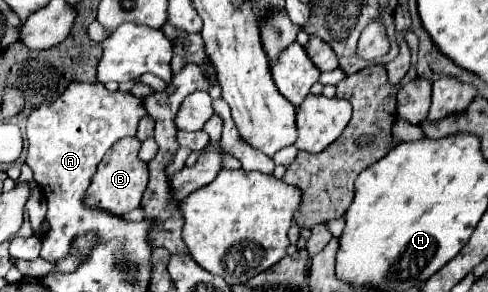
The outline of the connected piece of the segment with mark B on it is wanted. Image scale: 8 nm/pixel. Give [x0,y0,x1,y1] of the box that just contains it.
[87,137,149,215]

